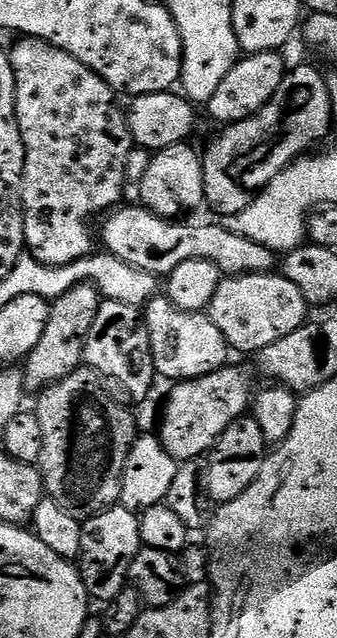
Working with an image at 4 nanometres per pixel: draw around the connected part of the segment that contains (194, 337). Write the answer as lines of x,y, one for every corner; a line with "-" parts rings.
158,295
146,302
144,316
154,368
159,378
167,377
170,383
195,381
197,377
206,377
218,369
227,368
229,361
226,360
232,356
232,350
224,335
220,335
220,327
216,327
216,323
212,323
205,312
185,313
165,296

